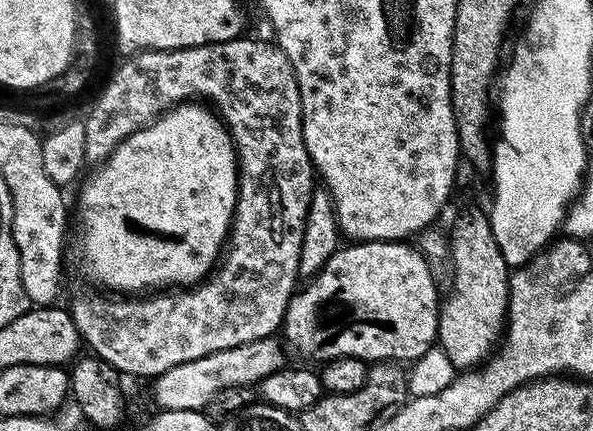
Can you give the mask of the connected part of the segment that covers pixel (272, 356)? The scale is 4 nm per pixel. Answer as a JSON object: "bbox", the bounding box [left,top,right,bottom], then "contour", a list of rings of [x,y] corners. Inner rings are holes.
{"bbox":[153,335,284,410],"contour":[[[277,335],[265,336],[244,346],[232,346],[232,350],[216,350],[216,354],[204,354],[204,358],[196,358],[196,362],[172,366],[164,374],[153,377],[157,407],[162,410],[202,410],[213,401],[216,394],[220,394],[220,390],[255,385],[284,366],[283,341],[278,339]]]}

